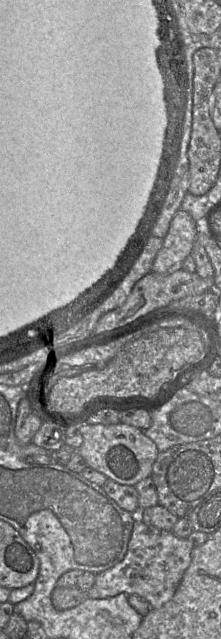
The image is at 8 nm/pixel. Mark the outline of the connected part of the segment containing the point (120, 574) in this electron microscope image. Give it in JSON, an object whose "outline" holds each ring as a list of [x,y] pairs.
{"outline":[[[138,519],[134,522],[125,557],[113,567],[96,574],[93,586],[85,593],[86,598],[105,599],[120,593],[135,594],[145,599],[152,609],[158,609],[173,597],[184,572],[191,563],[193,548],[194,546],[187,538],[179,538],[172,531],[158,529],[142,519]]]}

